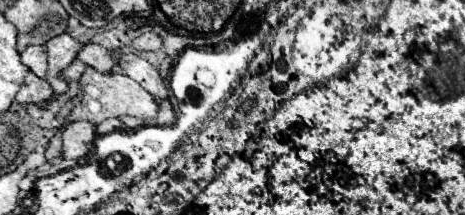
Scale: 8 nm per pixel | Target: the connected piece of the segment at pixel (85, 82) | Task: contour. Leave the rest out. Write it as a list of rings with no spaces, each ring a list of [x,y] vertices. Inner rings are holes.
[[[87,66],[83,76],[79,78],[79,88],[81,88],[81,102],[71,110],[69,118],[65,122],[75,122],[75,120],[89,120],[91,124],[101,124],[107,118],[113,116],[137,116],[137,118],[155,118],[157,116],[157,102],[153,96],[141,88],[135,80],[131,80],[125,74],[101,74],[95,68]]]

